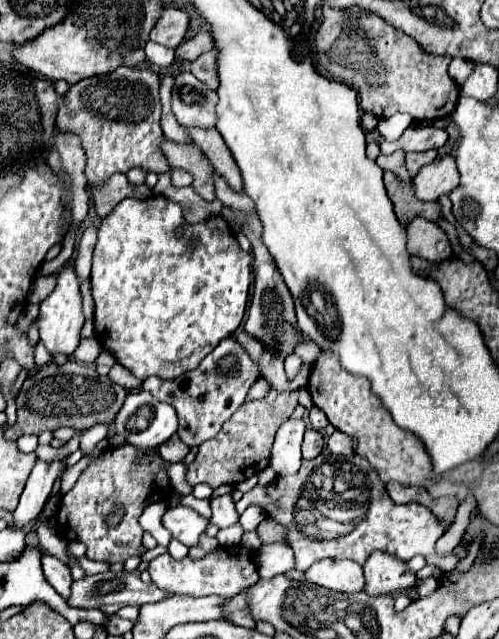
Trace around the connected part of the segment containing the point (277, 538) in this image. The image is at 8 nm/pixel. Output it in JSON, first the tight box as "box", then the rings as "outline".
{"box":[257,518,287,544],"outline":[[[265,518],[265,520],[259,524],[257,532],[259,532],[259,538],[261,538],[263,544],[273,544],[273,542],[287,544],[287,538],[285,538],[287,528],[281,526],[279,522],[275,522],[273,518]]]}

